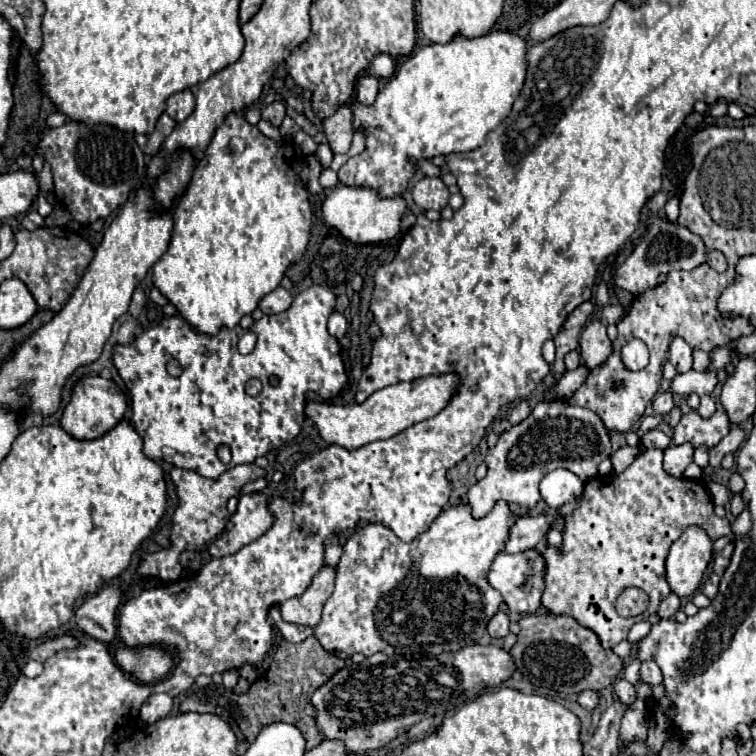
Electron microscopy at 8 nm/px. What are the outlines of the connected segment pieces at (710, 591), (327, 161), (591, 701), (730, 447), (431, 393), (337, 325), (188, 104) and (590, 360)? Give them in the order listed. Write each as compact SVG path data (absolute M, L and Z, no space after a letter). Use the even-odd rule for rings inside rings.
M712 573L706 583L702 585L702 593L708 597L708 599L714 599L716 593L718 593L718 583L720 583L720 577L716 573Z
M324 143L318 145L315 154L324 167L329 167L334 157L330 146Z
M582 691L578 695L578 703L584 707L584 709L594 709L598 705L598 693L596 691Z
M732 425L728 435L724 435L724 439L710 449L710 465L712 467L720 467L720 461L726 453L734 453L738 451L738 447L742 445L744 441L744 431L738 427L738 425Z
M444 373L444 375L428 375L404 383L396 383L390 387L384 387L376 393L372 393L364 403L352 403L352 405L334 405L334 403L306 403L306 417L312 417L312 421L318 425L318 431L324 441L332 445L342 445L346 449L356 449L366 443L378 441L378 439L390 439L392 435L398 435L400 431L408 429L414 423L426 421L434 415L438 415L452 395L460 389L460 377L456 373Z
M332 313L332 315L328 317L328 333L330 333L332 337L336 337L336 339L342 339L342 337L346 335L346 331L348 331L348 321L346 321L346 317L344 317L342 313Z
M184 89L180 93L174 93L168 99L166 113L172 115L174 121L184 121L192 111L194 111L194 95L192 95L190 89Z
M590 321L580 335L580 355L588 369L604 363L612 353L612 341L606 335L606 327L600 321Z

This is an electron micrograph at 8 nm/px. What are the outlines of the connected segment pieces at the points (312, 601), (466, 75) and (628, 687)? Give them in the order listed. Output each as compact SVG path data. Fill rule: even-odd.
M322 567L312 577L312 583L300 597L292 597L280 603L282 619L288 623L298 623L298 625L308 625L308 627L314 627L316 623L320 623L322 607L326 599L332 595L334 575L336 571L332 567Z
M490 31L486 35L480 35L480 37L464 37L462 33L456 33L446 45L426 45L422 47L414 57L408 57L404 61L404 65L400 67L400 71L386 83L386 87L378 93L374 105L366 107L362 105L360 101L354 101L354 129L362 127L366 131L366 151L356 155L356 157L350 157L348 163L338 171L338 179L344 183L344 185L364 185L364 187L372 187L372 189L378 189L382 197L392 197L392 195L400 195L406 191L406 185L408 185L408 179L414 175L416 167L414 167L414 161L426 157L436 157L436 155L448 155L448 153L458 153L458 151L472 151L472 149L478 149L484 145L486 141L486 135L490 131L494 131L510 113L512 109L512 103L514 99L520 95L520 91L524 89L524 81L526 81L526 69L528 69L528 59L526 59L526 41L516 35L516 33L510 33L510 31Z
M618 679L614 683L614 693L622 703L634 703L636 701L636 687L628 683L626 679Z

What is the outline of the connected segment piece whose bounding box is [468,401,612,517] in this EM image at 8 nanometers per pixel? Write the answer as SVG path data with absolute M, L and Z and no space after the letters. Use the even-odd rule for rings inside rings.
M542 401L522 423L500 433L494 449L488 449L488 473L468 491L472 515L484 517L498 499L508 501L516 515L528 513L540 501L538 483L546 473L566 467L582 481L588 481L598 475L598 465L608 459L610 453L610 433L594 411L580 405L568 405L566 401Z

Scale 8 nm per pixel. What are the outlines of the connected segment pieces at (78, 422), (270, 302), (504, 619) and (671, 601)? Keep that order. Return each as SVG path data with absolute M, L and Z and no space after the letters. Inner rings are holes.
M84 375L72 387L72 397L70 403L64 407L60 425L76 439L96 439L124 419L126 407L126 395L112 379L102 379L100 375Z
M276 287L272 293L264 295L258 303L258 307L262 309L262 313L270 315L270 313L282 313L290 307L292 303L292 295L284 289L284 287Z
M498 611L494 617L492 617L492 621L488 623L488 633L490 633L490 637L506 637L510 631L508 631L508 625L510 625L510 621L508 621L508 615L504 613L504 611Z
M670 593L670 595L660 603L660 607L658 607L658 615L660 615L662 619L672 619L674 613L676 613L678 609L680 609L680 597Z

